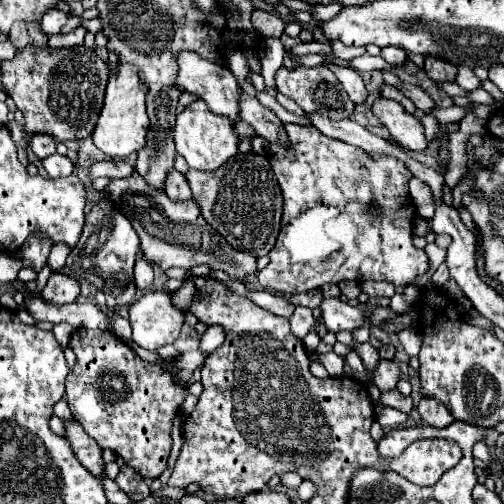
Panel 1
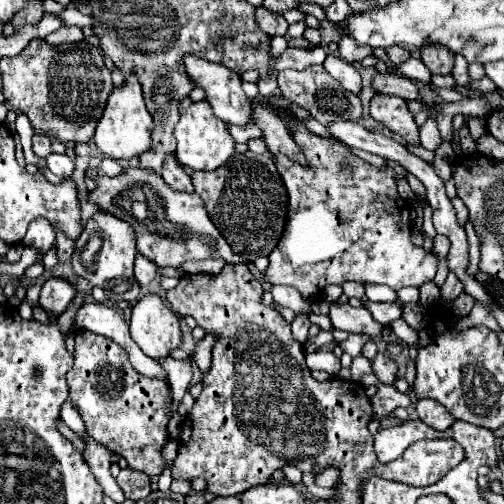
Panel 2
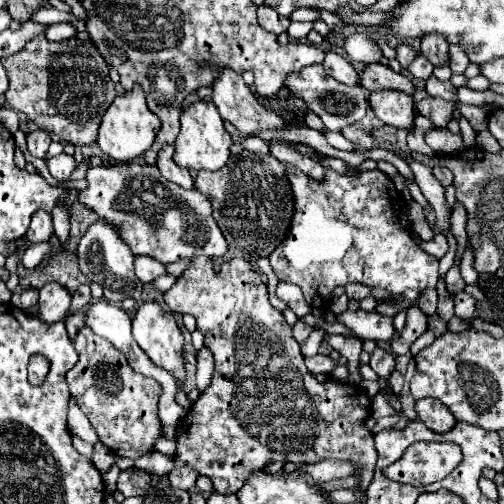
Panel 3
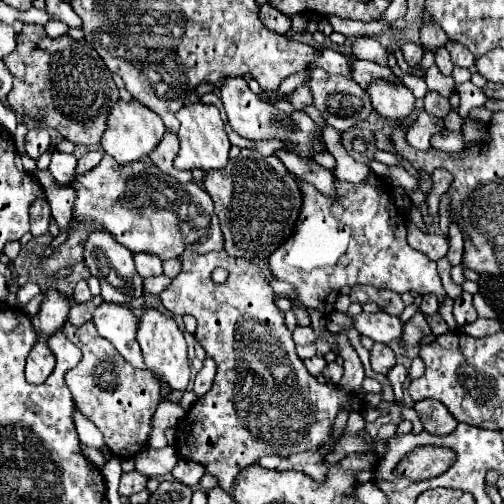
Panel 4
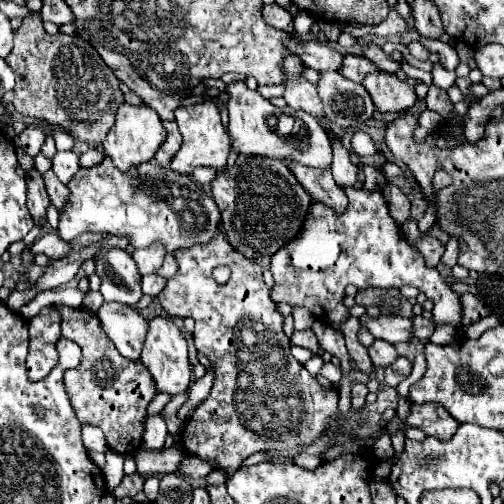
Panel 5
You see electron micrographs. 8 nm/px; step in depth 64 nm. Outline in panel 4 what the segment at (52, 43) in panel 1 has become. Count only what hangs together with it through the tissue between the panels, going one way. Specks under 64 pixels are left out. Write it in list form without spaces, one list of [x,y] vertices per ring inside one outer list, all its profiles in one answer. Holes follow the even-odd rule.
[[[46,22],[44,24],[44,28],[46,28],[46,32],[48,32],[48,36],[50,38],[56,38],[56,36],[64,36],[64,34],[68,34],[68,26],[66,24],[62,24],[62,22]]]

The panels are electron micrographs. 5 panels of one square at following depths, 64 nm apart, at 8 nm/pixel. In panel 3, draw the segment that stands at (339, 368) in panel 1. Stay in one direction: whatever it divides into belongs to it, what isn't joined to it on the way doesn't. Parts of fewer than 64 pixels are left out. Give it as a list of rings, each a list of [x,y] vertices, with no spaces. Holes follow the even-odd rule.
[[[312,356],[312,358],[306,358],[306,368],[312,372],[312,374],[328,374],[332,372],[332,368],[336,366],[336,362],[328,356]]]

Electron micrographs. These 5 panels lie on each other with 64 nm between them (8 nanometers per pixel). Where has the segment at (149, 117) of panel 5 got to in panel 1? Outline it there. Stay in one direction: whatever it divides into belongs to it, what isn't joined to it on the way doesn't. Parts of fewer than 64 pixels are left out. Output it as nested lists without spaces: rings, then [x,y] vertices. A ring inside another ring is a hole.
[[[118,64],[118,74],[110,74],[110,82],[106,88],[104,106],[92,134],[94,144],[110,158],[126,158],[146,146],[146,132],[150,128],[150,120],[146,114],[146,88],[138,78],[138,68],[130,64]]]

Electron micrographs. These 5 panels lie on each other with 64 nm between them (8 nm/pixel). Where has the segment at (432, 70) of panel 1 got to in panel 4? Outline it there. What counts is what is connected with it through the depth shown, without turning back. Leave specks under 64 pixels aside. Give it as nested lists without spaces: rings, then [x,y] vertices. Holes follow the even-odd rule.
[[[424,22],[424,24],[422,24],[422,28],[420,28],[420,38],[422,38],[422,46],[428,48],[428,50],[432,50],[432,52],[434,52],[438,46],[442,46],[442,44],[448,42],[444,30],[442,30],[438,24],[434,24],[434,22]]]

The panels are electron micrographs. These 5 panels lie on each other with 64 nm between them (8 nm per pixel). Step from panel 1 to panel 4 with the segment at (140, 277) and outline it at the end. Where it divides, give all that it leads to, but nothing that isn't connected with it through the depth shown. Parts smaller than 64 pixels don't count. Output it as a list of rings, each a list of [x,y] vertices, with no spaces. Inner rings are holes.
[[[136,252],[134,254],[134,262],[136,262],[136,270],[142,278],[150,278],[150,276],[160,276],[162,274],[162,260],[156,254],[150,252]]]

